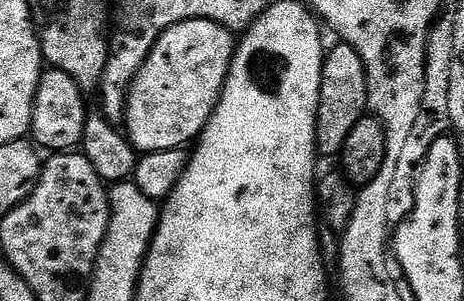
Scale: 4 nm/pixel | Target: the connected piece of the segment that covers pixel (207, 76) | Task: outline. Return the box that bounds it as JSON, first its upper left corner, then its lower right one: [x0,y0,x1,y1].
[123,19,236,155]

